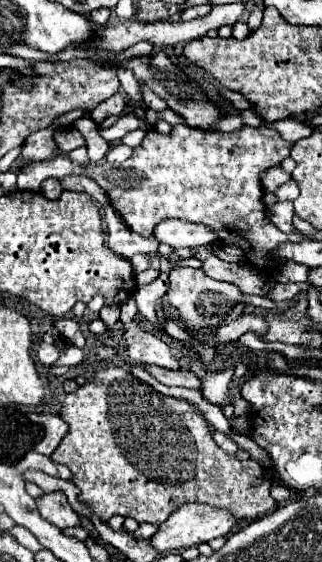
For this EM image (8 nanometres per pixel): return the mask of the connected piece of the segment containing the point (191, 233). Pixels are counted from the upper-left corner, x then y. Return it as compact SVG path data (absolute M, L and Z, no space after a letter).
M164 220L156 226L154 236L172 248L198 248L216 242L216 234L210 226L204 224L194 224L186 220Z

